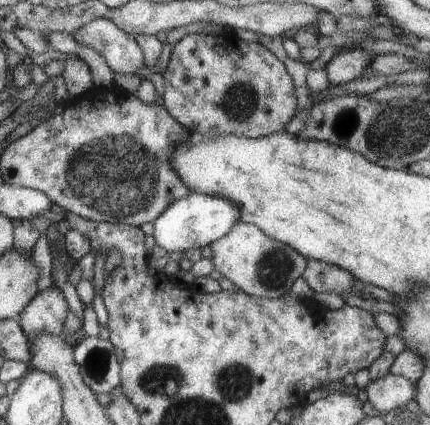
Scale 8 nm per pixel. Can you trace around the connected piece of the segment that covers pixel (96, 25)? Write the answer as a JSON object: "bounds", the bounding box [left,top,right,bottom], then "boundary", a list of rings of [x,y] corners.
{"bounds":[71,18,144,74],"boundary":[[[96,18],[71,34],[76,43],[99,51],[113,73],[136,74],[144,65],[135,36],[122,32],[112,20]]]}

